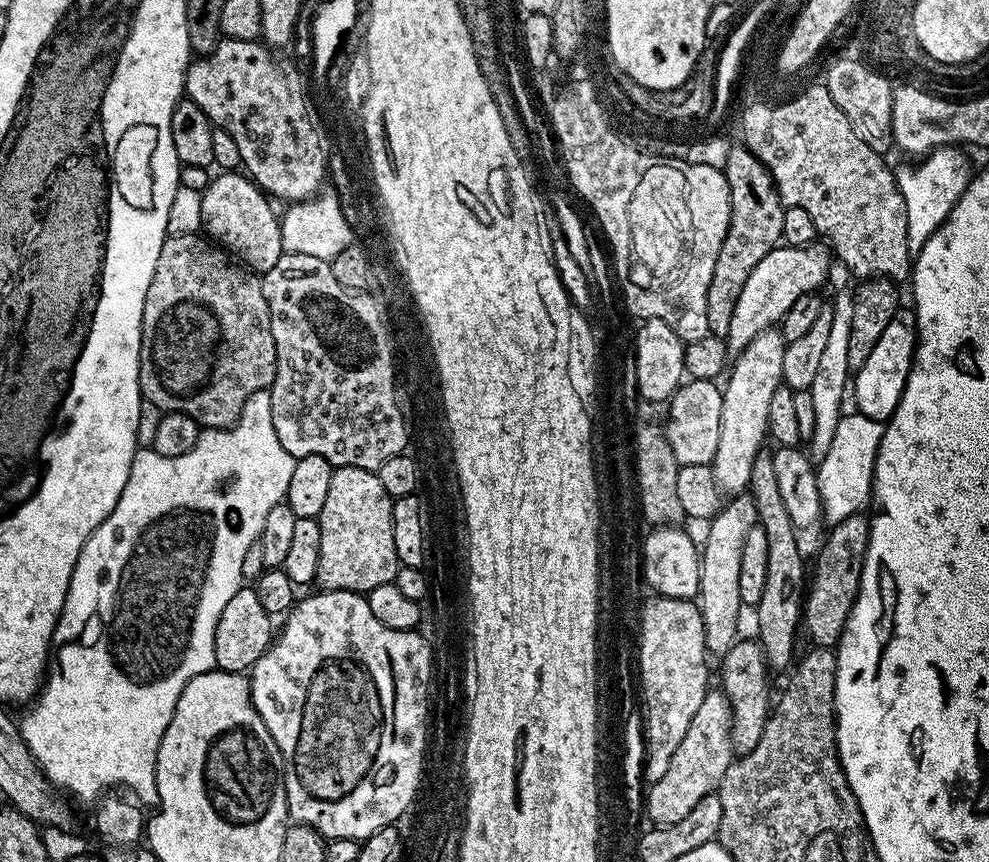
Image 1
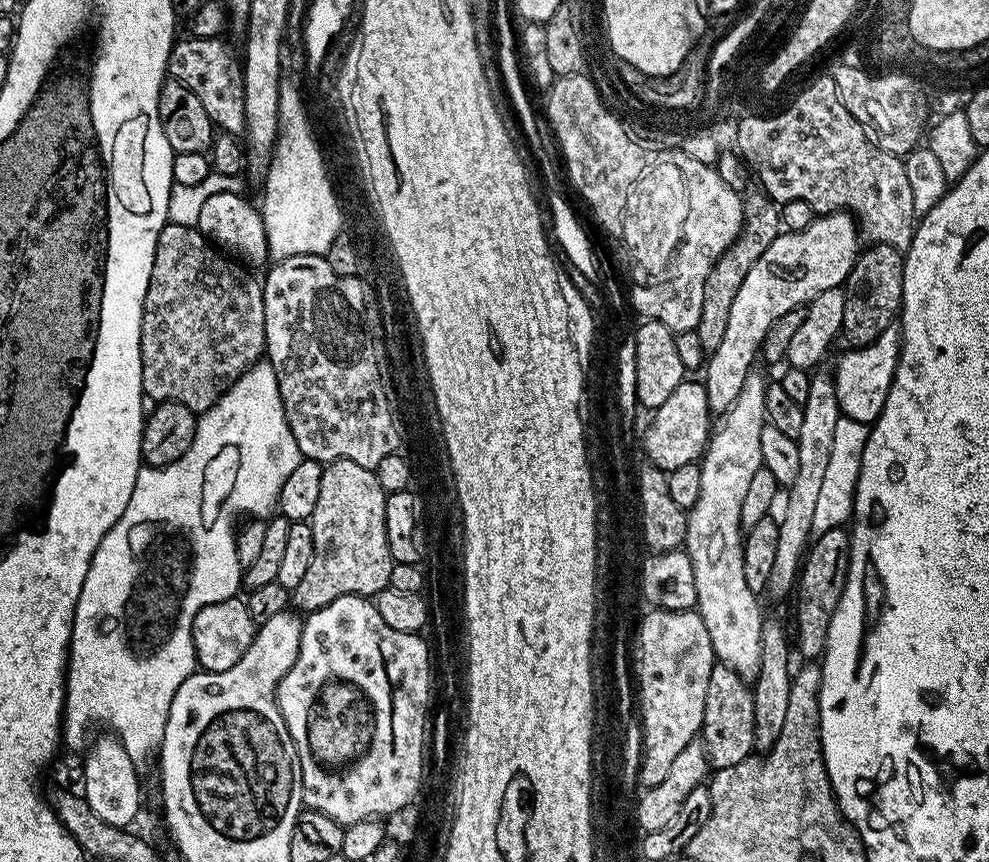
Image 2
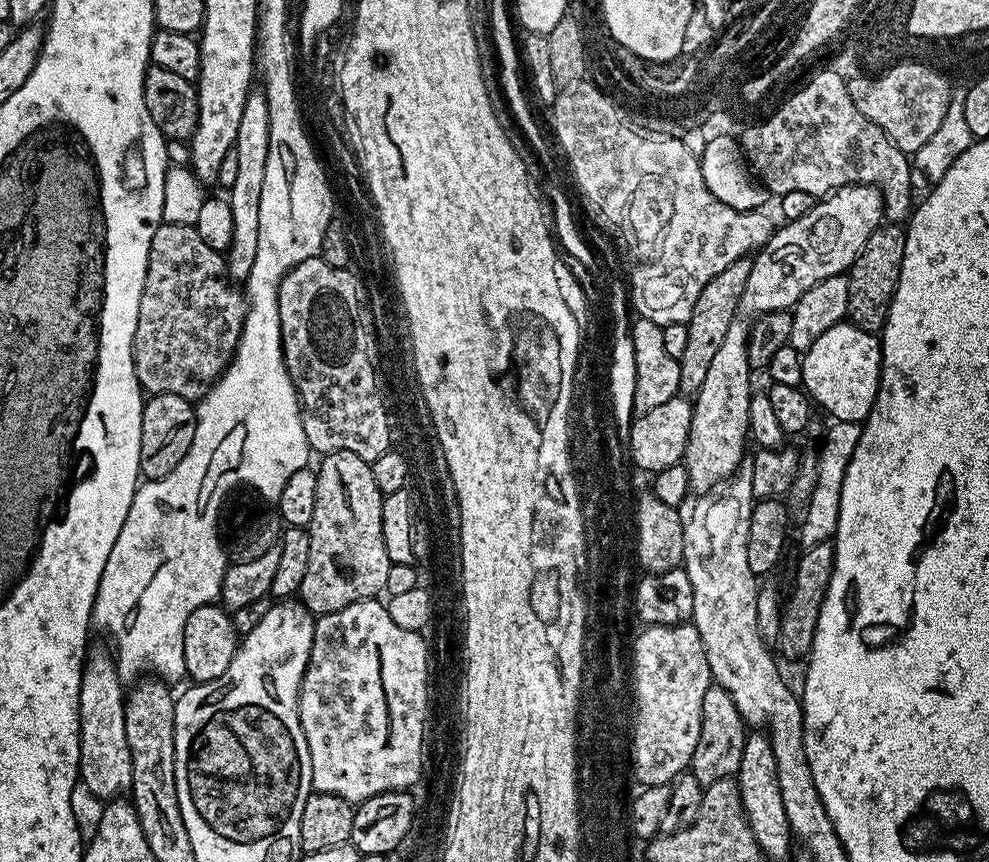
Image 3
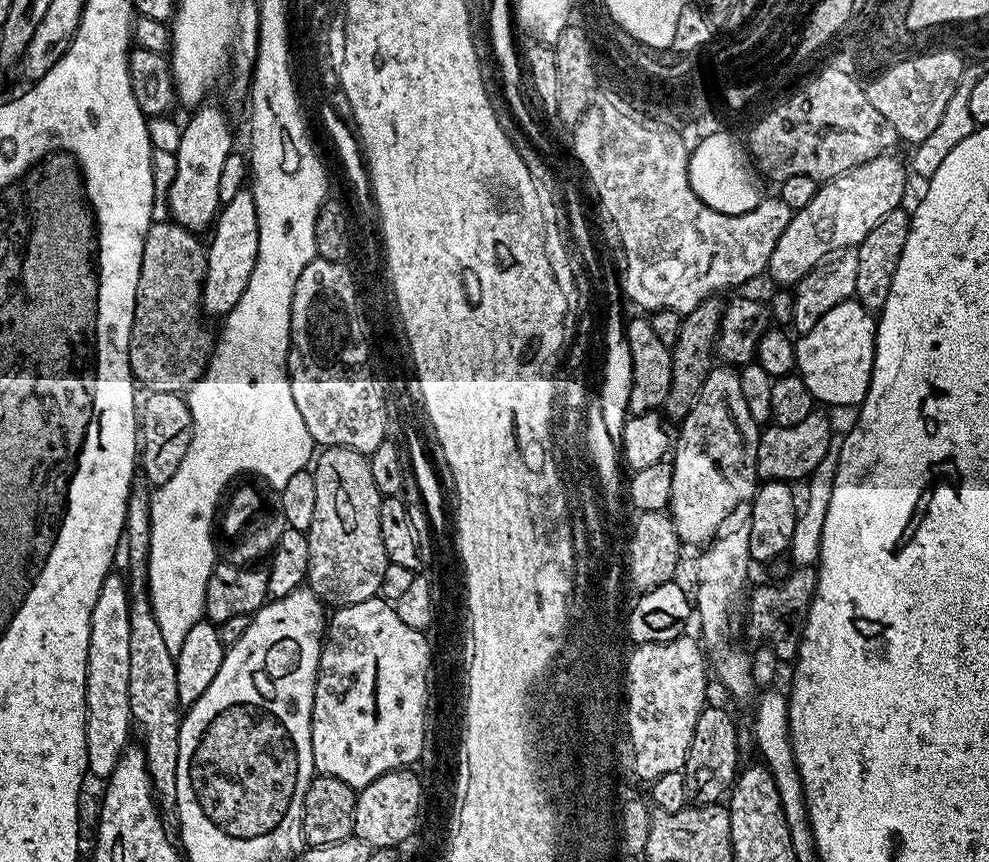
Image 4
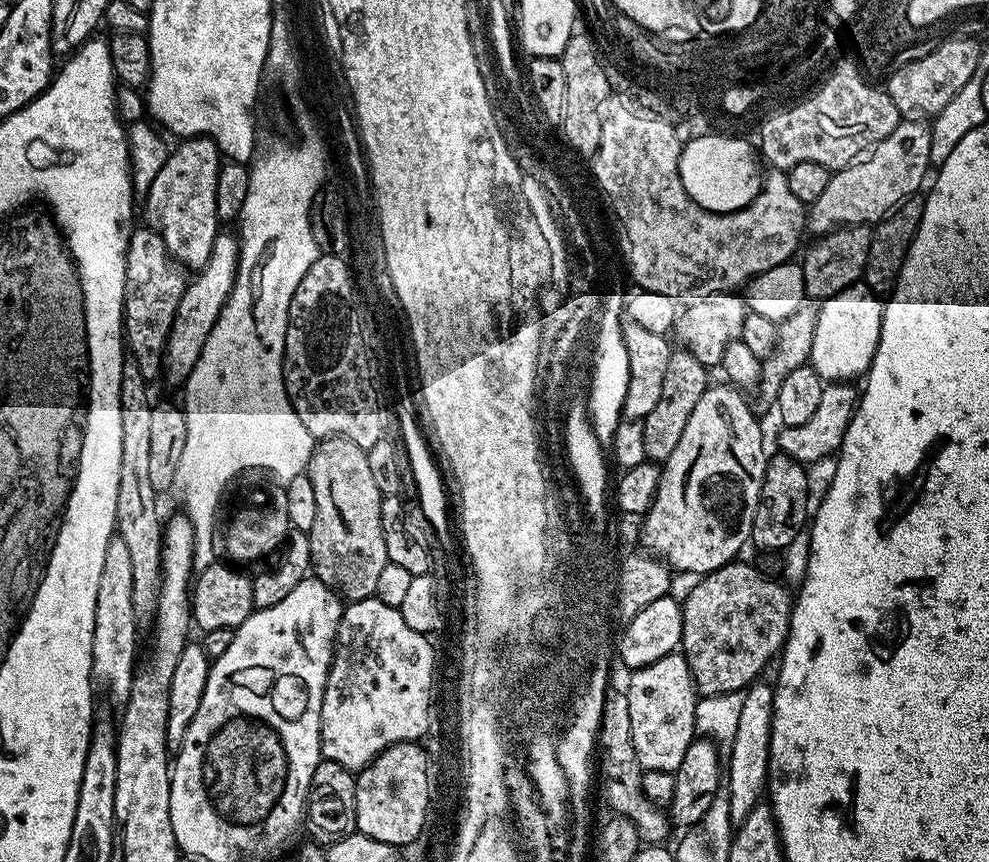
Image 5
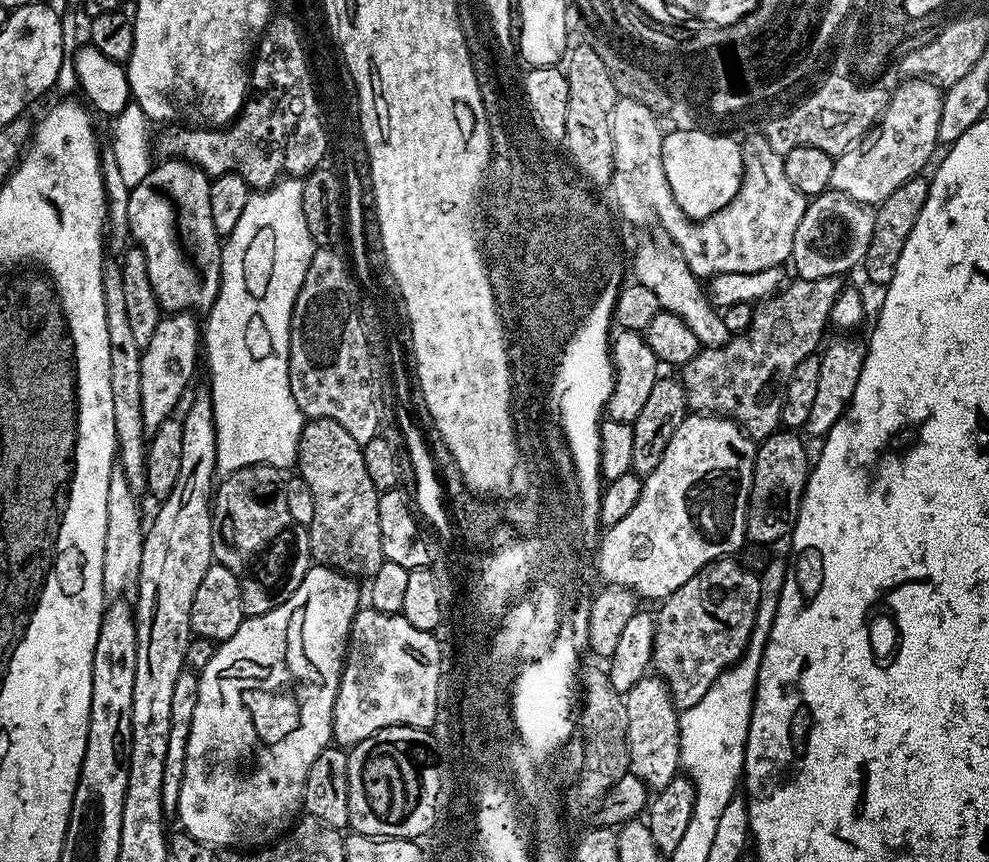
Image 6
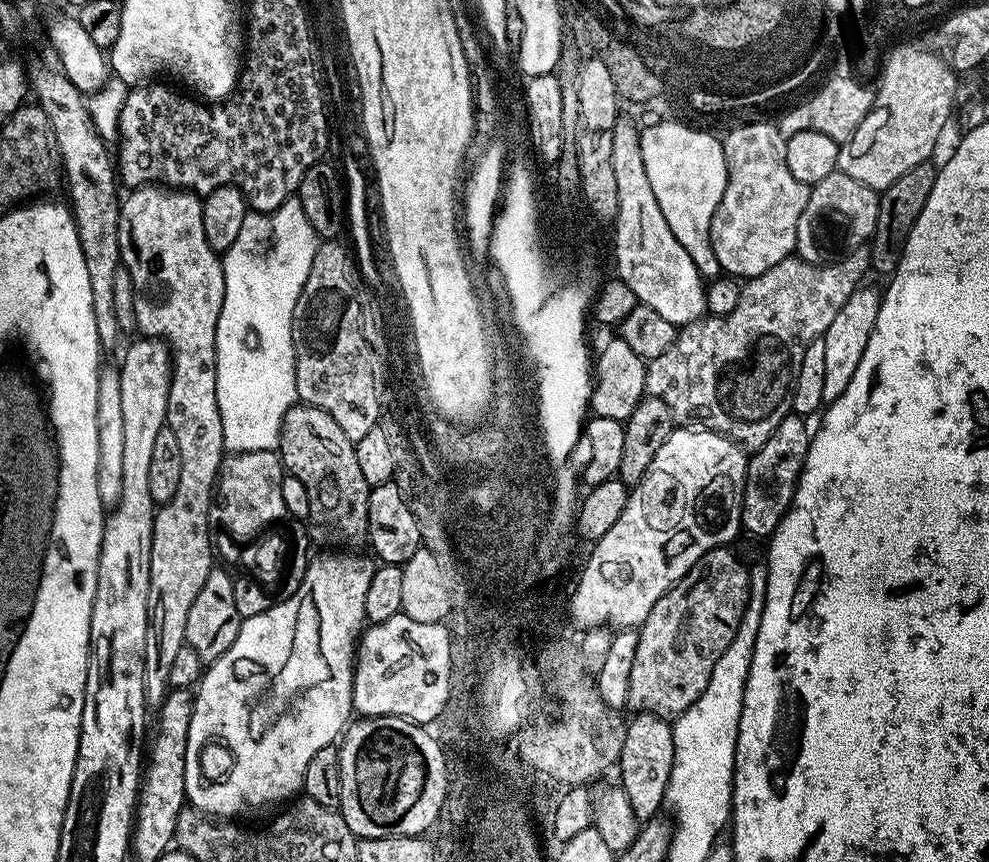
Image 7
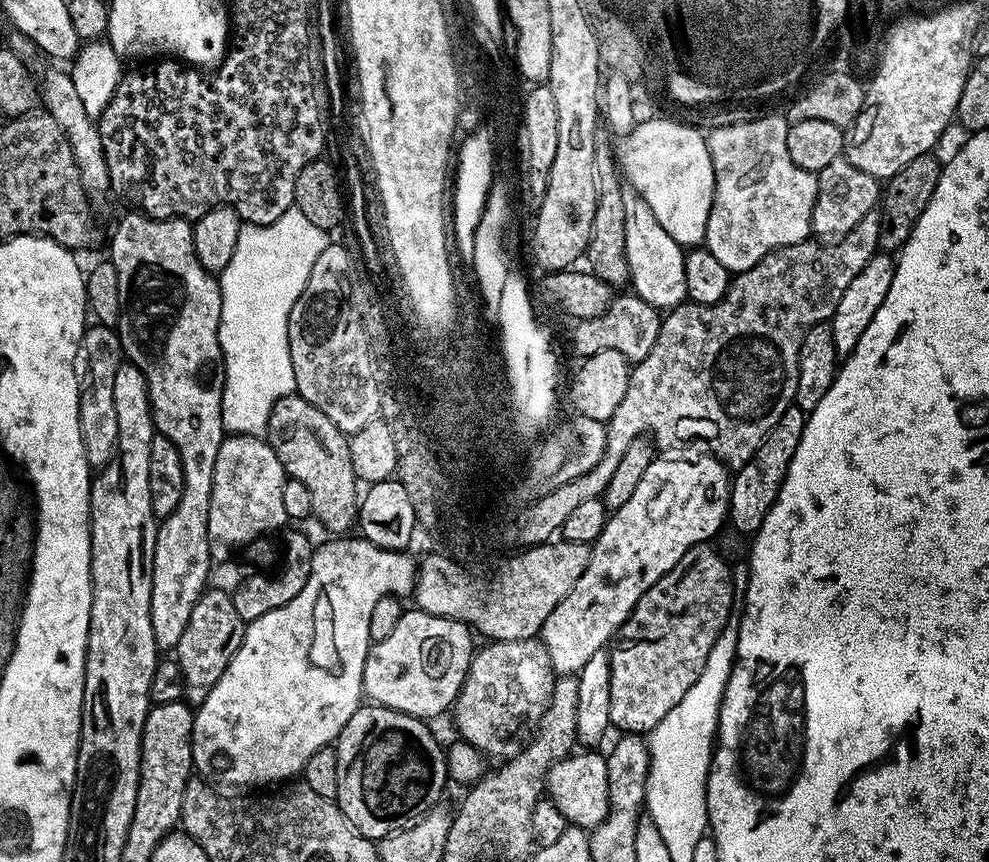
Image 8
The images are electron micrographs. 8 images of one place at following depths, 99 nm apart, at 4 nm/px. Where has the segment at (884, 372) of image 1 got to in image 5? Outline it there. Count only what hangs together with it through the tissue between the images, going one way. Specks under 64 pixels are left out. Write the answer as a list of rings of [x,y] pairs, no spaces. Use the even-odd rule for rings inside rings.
[[[863,282],[851,284],[850,287],[846,287],[838,294],[819,303],[808,362],[810,367],[819,374],[821,380],[827,383],[852,382],[855,381],[854,378],[863,377],[867,373],[880,341],[883,305],[883,301],[877,296],[877,293],[872,292]]]

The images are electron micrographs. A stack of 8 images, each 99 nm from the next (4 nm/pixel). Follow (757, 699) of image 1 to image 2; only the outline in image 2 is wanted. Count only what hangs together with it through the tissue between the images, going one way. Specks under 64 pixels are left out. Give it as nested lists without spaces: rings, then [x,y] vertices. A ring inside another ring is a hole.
[[[717,663],[710,670],[710,686],[706,686],[706,710],[702,729],[704,753],[713,769],[738,766],[753,755],[754,742],[754,698],[749,681],[744,680],[725,664]]]

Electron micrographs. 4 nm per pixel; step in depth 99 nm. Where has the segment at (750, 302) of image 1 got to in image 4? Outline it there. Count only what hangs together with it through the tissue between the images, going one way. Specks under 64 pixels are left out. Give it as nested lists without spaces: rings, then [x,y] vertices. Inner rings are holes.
[[[885,154],[833,180],[823,181],[816,189],[814,202],[793,211],[792,221],[782,230],[782,238],[778,238],[778,246],[770,256],[767,275],[772,275],[776,284],[794,286],[821,260],[846,248],[856,248],[890,210],[905,203],[907,175],[905,161],[903,164],[896,154]],[[713,367],[700,397],[679,425],[680,437],[670,460],[674,486],[670,486],[667,511],[676,523],[681,545],[711,544],[721,535],[724,519],[739,504],[747,505],[756,494],[756,455],[762,428],[750,416],[739,378],[740,373],[735,367]]]

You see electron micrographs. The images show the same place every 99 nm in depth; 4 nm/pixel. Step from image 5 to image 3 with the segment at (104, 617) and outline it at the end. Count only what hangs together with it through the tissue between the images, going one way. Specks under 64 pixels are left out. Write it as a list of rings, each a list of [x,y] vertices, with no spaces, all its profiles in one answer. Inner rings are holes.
[[[89,647],[84,662],[84,671],[80,674],[80,779],[100,799],[107,802],[120,798],[132,787],[132,759],[130,746],[126,742],[126,718],[124,702],[126,688],[120,679],[120,671],[116,669],[116,658],[111,651],[104,648]]]

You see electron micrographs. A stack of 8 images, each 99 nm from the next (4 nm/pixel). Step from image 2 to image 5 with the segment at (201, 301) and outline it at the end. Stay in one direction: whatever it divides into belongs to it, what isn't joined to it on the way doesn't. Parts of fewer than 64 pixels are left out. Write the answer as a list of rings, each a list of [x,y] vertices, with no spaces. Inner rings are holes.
[[[151,226],[143,227],[128,236],[128,253],[124,255],[126,258],[126,282],[124,283],[123,325],[126,348],[131,359],[135,360],[142,370],[145,380],[152,382],[155,381],[155,376],[159,377],[161,375],[164,348],[168,344],[168,335],[176,317],[178,302],[190,280],[189,277],[184,277],[186,275],[185,269],[173,260],[170,253],[165,250],[162,238],[157,234],[156,229]]]

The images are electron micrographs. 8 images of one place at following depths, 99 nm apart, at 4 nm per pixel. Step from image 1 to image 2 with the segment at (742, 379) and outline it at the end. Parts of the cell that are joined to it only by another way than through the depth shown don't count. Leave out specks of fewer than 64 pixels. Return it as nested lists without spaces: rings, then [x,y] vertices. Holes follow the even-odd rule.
[[[753,370],[742,386],[738,398],[723,413],[724,420],[713,431],[708,447],[699,461],[702,474],[702,491],[698,502],[687,509],[688,525],[683,547],[694,566],[694,590],[696,608],[714,646],[719,663],[734,670],[744,680],[755,681],[762,658],[762,626],[765,617],[760,616],[758,594],[746,586],[746,574],[742,571],[742,550],[745,533],[740,515],[742,502],[754,474],[762,467],[761,433],[766,414],[766,390],[768,384]]]

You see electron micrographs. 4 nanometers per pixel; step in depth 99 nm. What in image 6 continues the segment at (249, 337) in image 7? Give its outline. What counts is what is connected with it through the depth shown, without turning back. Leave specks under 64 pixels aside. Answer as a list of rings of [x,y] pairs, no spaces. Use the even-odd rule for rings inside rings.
[[[285,178],[272,185],[271,188],[253,191],[238,218],[238,226],[234,226],[234,230],[223,241],[220,250],[220,293],[216,296],[216,301],[212,303],[211,308],[207,309],[208,324],[206,320],[202,328],[202,352],[203,355],[208,355],[208,376],[212,379],[210,395],[216,419],[216,471],[220,474],[227,474],[251,464],[269,464],[272,468],[281,470],[288,470],[288,467],[296,464],[296,451],[306,418],[298,410],[294,402],[294,394],[290,394],[290,374],[288,373],[290,322],[294,302],[298,298],[298,290],[306,278],[306,270],[310,266],[310,258],[314,251],[312,235],[310,230],[306,230],[306,214],[302,214],[303,189],[303,179]]]

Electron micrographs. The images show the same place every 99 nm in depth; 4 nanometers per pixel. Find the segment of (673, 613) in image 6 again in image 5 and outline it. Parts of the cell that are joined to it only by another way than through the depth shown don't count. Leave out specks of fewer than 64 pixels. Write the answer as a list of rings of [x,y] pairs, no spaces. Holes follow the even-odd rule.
[[[733,562],[701,575],[697,579],[700,581],[689,590],[688,597],[683,597],[682,600],[680,648],[684,661],[688,663],[692,682],[701,697],[744,692],[771,660],[773,663],[788,636],[788,623],[792,617],[794,603],[793,593],[788,593],[789,589],[779,579],[771,580],[770,577],[763,576],[754,565],[740,563]]]

